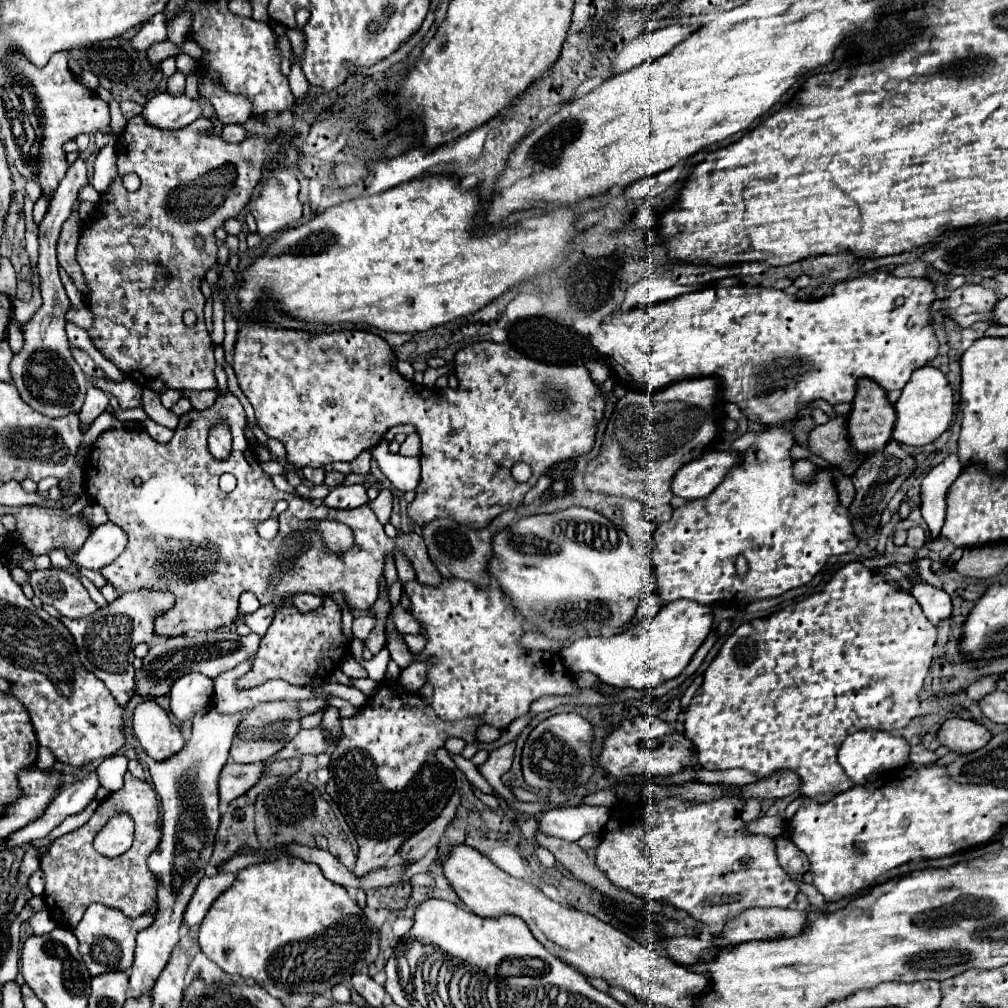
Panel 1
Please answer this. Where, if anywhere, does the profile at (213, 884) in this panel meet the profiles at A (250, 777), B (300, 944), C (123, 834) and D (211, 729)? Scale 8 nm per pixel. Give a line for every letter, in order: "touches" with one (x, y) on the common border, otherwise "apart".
A: apart
B: touches (217, 897)
C: apart
D: touches (189, 899)

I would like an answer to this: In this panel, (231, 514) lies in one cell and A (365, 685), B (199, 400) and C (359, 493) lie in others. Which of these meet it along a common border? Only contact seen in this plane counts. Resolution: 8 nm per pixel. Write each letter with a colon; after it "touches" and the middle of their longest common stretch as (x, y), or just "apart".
A: apart
B: touches (208, 407)
C: touches (345, 508)

